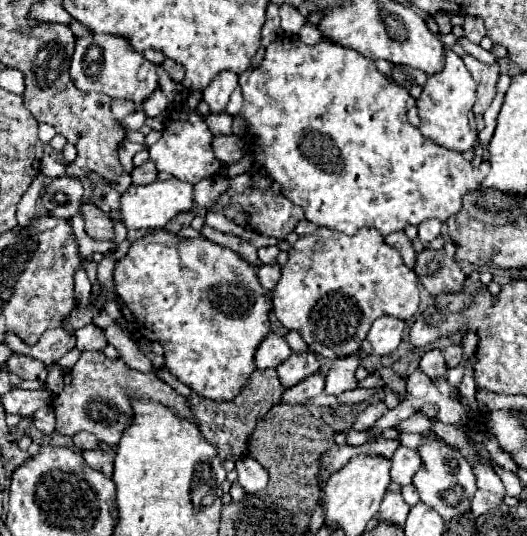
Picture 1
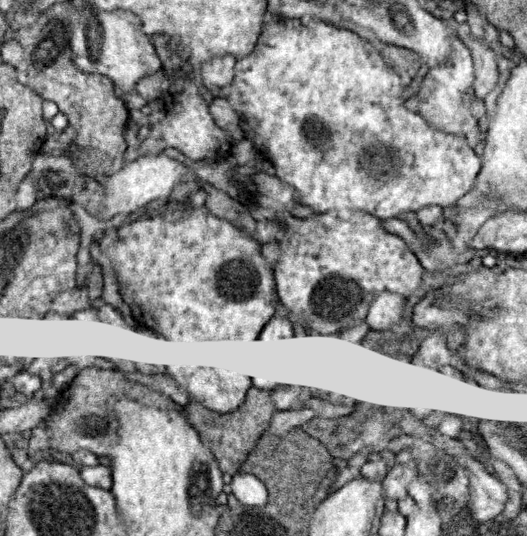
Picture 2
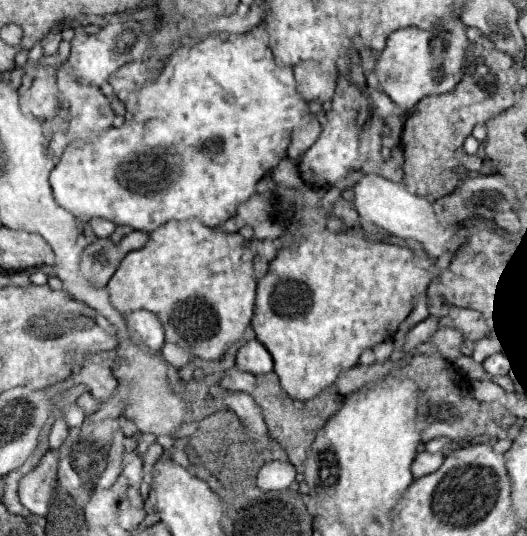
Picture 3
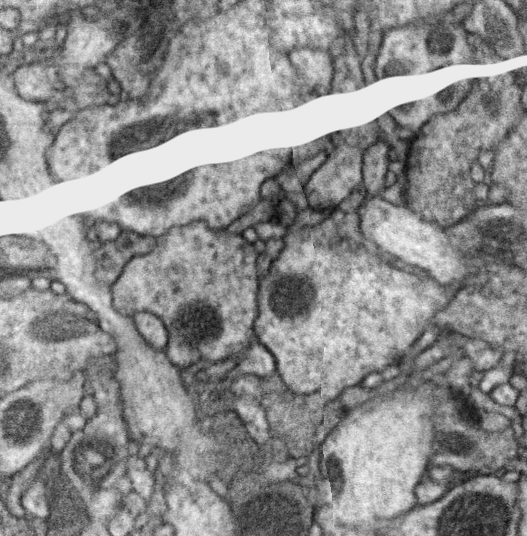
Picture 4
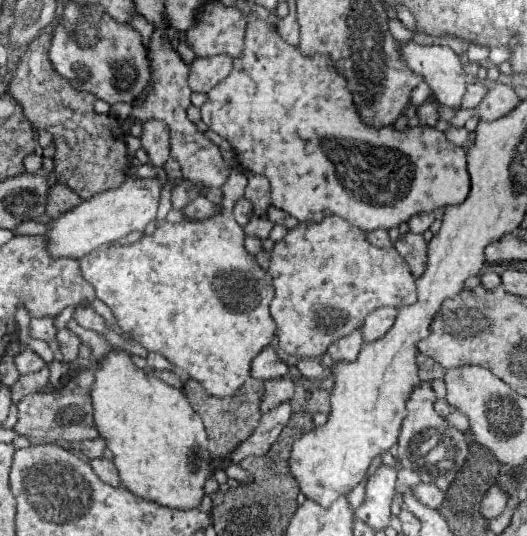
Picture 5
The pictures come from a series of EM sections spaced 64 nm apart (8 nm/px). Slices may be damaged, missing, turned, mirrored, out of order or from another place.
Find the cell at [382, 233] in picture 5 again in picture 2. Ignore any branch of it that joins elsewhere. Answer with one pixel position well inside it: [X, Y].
[398, 226]

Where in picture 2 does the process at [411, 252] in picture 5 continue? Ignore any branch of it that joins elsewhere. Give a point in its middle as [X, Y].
[434, 248]

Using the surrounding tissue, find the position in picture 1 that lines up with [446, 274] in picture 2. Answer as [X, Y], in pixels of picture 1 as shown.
[444, 292]

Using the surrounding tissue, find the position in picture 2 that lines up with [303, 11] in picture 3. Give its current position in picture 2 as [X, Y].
[225, 0]

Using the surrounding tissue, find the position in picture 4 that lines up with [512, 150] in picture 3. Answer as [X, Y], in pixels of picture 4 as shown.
[518, 177]

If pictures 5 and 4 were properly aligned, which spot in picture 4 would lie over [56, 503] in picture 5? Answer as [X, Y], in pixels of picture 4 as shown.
[477, 534]

